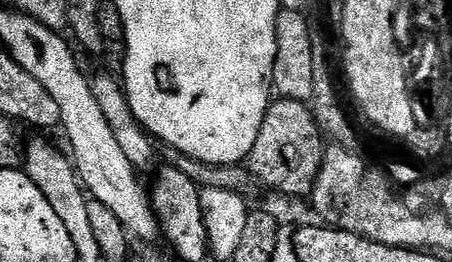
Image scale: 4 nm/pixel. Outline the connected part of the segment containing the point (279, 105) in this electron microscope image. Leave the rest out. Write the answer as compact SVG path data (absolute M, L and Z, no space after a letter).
M275 99L267 107L267 114L261 123L261 131L257 131L257 143L253 143L253 151L247 156L245 165L262 188L264 185L267 189L276 189L279 193L299 197L302 193L303 196L310 194L311 188L315 186L319 169L323 165L324 152L325 137L314 119L310 104L305 101Z

